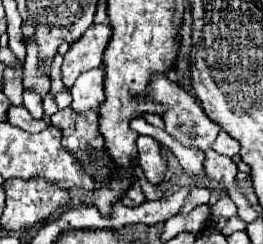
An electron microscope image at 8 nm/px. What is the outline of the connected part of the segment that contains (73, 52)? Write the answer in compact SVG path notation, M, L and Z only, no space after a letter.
M94 24L84 36L70 46L62 64L62 82L70 88L72 82L92 68L102 66L102 54L112 38L110 24Z

